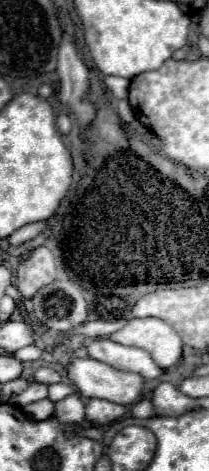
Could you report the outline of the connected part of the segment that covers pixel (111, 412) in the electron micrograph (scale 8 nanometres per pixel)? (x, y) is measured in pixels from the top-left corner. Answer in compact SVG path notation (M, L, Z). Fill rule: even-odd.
M93 398L85 406L85 414L87 414L87 420L95 426L109 426L111 422L115 422L117 418L125 414L125 406L109 402L109 400Z

